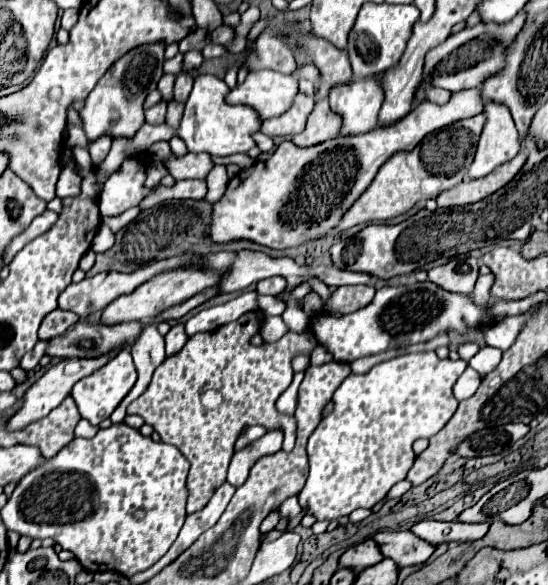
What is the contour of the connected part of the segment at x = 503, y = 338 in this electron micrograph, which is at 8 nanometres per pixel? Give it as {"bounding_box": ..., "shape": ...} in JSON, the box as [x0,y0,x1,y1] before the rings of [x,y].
{"bounding_box":[484,315,526,351],"shape":[[[524,315],[502,319],[500,323],[496,323],[490,329],[484,331],[484,343],[490,345],[490,347],[498,347],[498,349],[506,351],[514,343],[514,339],[520,333],[524,321],[526,321]]]}

